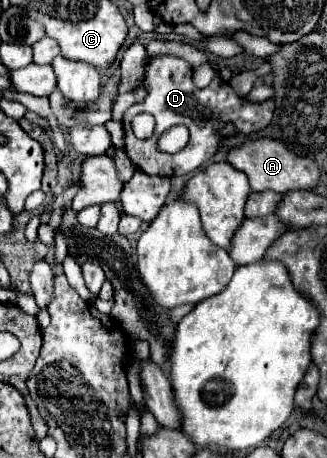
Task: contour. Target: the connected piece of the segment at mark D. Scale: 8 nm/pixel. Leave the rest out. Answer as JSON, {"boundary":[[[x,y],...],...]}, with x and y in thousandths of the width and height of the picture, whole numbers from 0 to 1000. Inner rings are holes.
{"boundary":[[[468,124],[462,138],[450,138],[450,146],[443,146],[443,181],[456,190],[456,207],[443,212],[437,225],[413,225],[382,242],[376,277],[382,277],[382,330],[388,330],[394,347],[407,352],[407,360],[437,369],[450,382],[505,382],[505,386],[572,382],[664,334],[664,325],[676,321],[670,286],[688,277],[688,269],[713,269],[725,290],[768,295],[780,286],[810,282],[829,269],[835,242],[841,242],[835,216],[817,216],[798,225],[749,221],[670,164],[657,164],[657,172],[639,181],[639,190],[602,194],[590,186],[584,142],[572,133],[535,129],[535,124]],[[425,242],[456,242],[480,264],[474,290],[456,303],[419,303],[401,286],[401,260]],[[541,269],[560,269],[578,282],[578,290],[584,290],[578,312],[529,338],[480,330],[480,299],[505,282],[517,282],[523,273],[541,273]]]}

